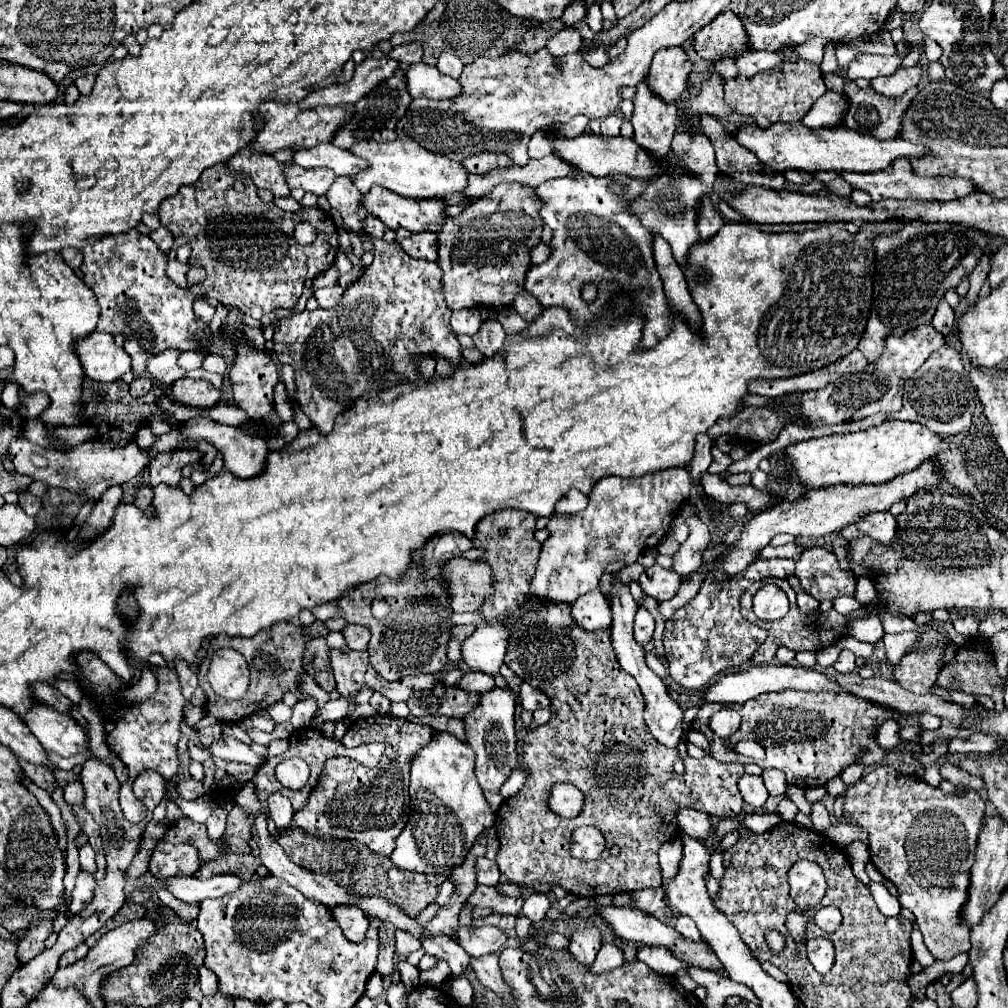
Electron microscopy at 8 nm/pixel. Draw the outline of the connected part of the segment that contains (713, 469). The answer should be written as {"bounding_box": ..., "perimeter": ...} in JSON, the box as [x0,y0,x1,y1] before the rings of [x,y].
{"bounding_box":[707,448,733,474],"perimeter":[[[713,448],[713,464],[709,466],[707,472],[711,472],[711,474],[725,474],[725,472],[727,472],[727,466],[729,466],[731,462],[733,462],[733,460],[731,460],[729,454],[723,454],[721,450]]]}

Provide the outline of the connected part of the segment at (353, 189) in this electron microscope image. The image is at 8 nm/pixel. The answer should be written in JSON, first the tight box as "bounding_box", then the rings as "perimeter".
{"bounding_box":[327,178,367,238],"perimeter":[[[335,178],[327,192],[327,198],[329,204],[341,212],[345,226],[363,238],[363,220],[367,218],[367,210],[363,208],[363,194],[357,190],[357,186],[349,178]]]}

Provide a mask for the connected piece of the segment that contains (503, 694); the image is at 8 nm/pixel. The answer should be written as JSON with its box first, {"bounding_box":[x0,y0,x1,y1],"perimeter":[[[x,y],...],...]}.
{"bounding_box":[465,688,519,794],"perimeter":[[[493,688],[481,696],[481,704],[473,716],[465,716],[467,744],[477,756],[475,776],[485,792],[499,794],[501,786],[507,782],[511,772],[519,766],[517,736],[515,736],[515,696],[511,690]]]}

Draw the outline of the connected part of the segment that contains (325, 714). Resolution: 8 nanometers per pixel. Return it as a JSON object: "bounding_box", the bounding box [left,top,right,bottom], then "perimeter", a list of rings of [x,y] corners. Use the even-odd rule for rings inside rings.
{"bounding_box":[313,696,351,728],"perimeter":[[[341,696],[339,700],[329,700],[323,710],[321,710],[321,716],[317,716],[313,720],[313,728],[319,728],[323,722],[335,722],[335,720],[343,720],[349,712],[349,706],[351,706],[351,698],[347,696]]]}

